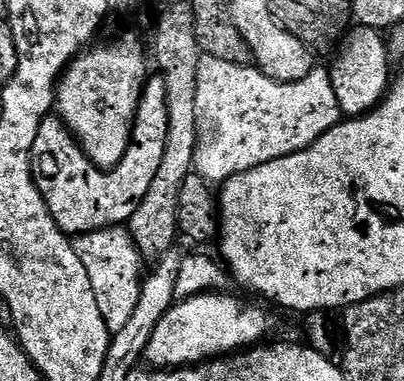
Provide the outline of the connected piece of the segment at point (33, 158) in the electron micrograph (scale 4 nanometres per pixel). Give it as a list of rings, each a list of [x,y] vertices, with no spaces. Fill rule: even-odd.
[[[154,76],[142,88],[142,98],[138,102],[138,110],[134,114],[132,129],[128,134],[128,145],[120,161],[114,165],[113,170],[103,172],[98,168],[85,170],[82,162],[87,161],[85,152],[78,145],[73,134],[66,129],[61,117],[48,116],[40,124],[36,132],[36,140],[32,144],[30,153],[30,175],[34,177],[36,188],[42,193],[44,204],[62,233],[67,236],[85,236],[94,234],[97,230],[109,230],[129,223],[130,214],[135,204],[144,196],[160,168],[160,135],[164,130],[164,94],[166,82],[160,76]]]

